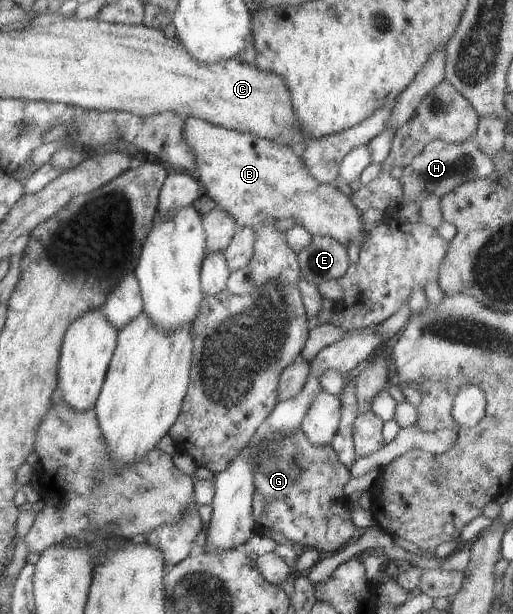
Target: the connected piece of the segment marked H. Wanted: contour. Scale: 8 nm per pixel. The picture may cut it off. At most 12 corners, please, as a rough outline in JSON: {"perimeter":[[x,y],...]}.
{"perimeter":[[469,138],[431,141],[403,168],[400,220],[420,220],[423,195],[442,198],[487,178],[494,164]]}

